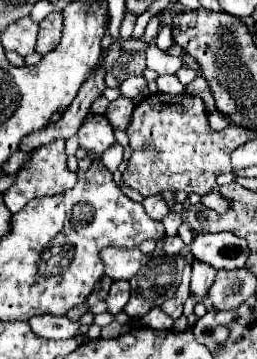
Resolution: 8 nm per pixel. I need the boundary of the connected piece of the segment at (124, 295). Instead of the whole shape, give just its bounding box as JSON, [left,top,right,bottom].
[107,281,129,315]

